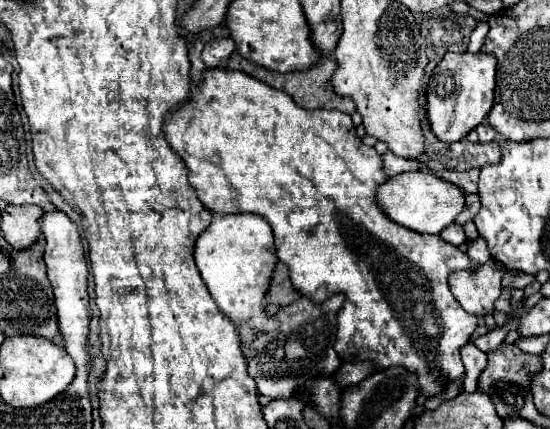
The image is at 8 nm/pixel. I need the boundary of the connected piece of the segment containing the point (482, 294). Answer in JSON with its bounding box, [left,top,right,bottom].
[448,259,506,315]

